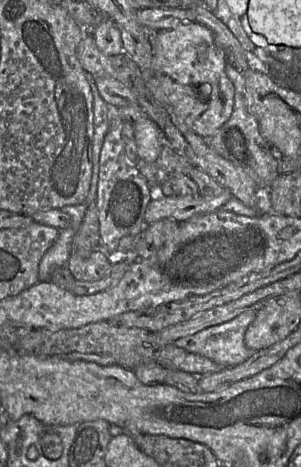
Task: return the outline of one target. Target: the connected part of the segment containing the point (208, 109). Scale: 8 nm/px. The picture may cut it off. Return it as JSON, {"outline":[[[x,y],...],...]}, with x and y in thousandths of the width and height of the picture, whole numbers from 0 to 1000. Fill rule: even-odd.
{"outline":[[[621,47],[595,51],[591,56],[555,64],[532,66],[508,73],[502,79],[505,94],[505,131],[502,131],[502,152],[498,165],[488,173],[488,188],[508,203],[512,212],[532,223],[548,225],[565,238],[568,246],[588,255],[588,259],[615,266],[635,281],[671,296],[704,293],[764,253],[774,229],[777,229],[777,184],[764,169],[757,167],[748,152],[748,122],[741,109],[718,96],[711,86],[711,75],[698,62],[654,47]]]}

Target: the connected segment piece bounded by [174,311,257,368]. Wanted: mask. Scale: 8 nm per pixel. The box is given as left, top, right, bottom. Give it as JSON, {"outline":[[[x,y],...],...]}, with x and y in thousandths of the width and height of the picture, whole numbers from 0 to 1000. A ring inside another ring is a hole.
{"outline":[[[850,666],[807,668],[781,681],[641,717],[605,722],[578,737],[611,749],[678,762],[748,788],[821,773],[854,752],[814,739],[811,719]]]}

